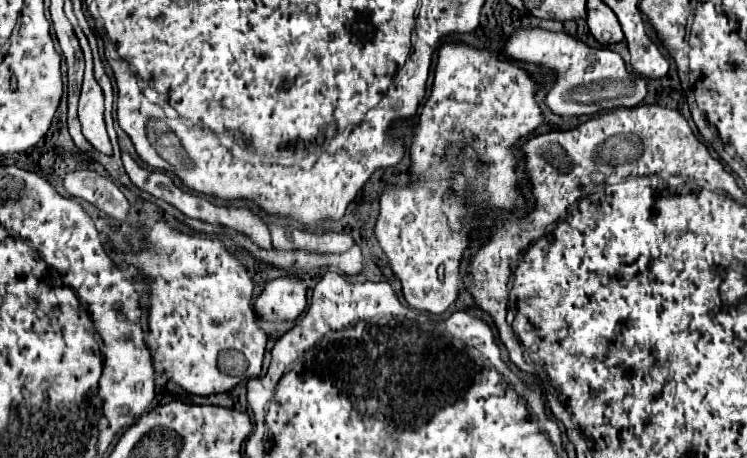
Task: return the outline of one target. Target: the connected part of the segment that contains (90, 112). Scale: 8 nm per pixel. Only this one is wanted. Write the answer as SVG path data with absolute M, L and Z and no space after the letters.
M74 26L74 32L80 40L80 46L84 50L84 58L86 58L86 72L84 72L84 84L82 84L82 94L80 94L80 104L78 104L78 118L82 124L82 134L86 136L86 140L100 152L110 154L112 152L112 144L110 138L106 134L106 124L104 124L104 96L102 96L102 88L98 86L96 78L94 78L94 64L92 64L92 52L88 46L88 40L82 32L80 26Z

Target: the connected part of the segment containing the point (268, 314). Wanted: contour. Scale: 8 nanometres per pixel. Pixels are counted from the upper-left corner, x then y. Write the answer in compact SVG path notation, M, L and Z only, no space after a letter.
M282 276L266 284L256 300L256 314L264 320L294 320L306 308L306 282L298 276Z

